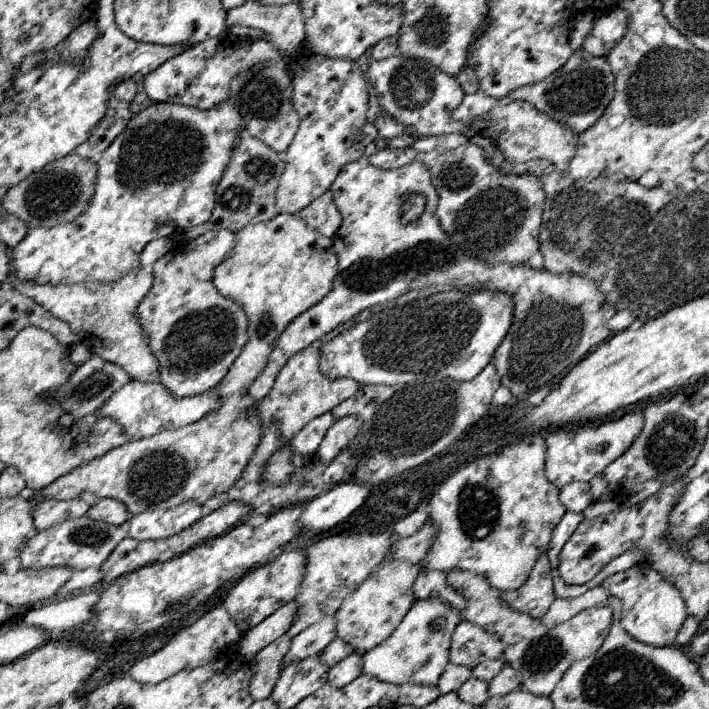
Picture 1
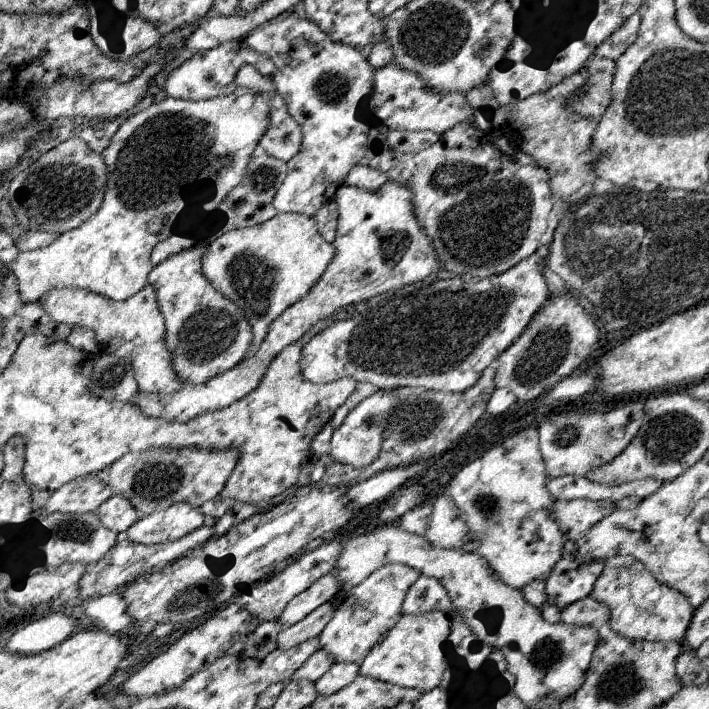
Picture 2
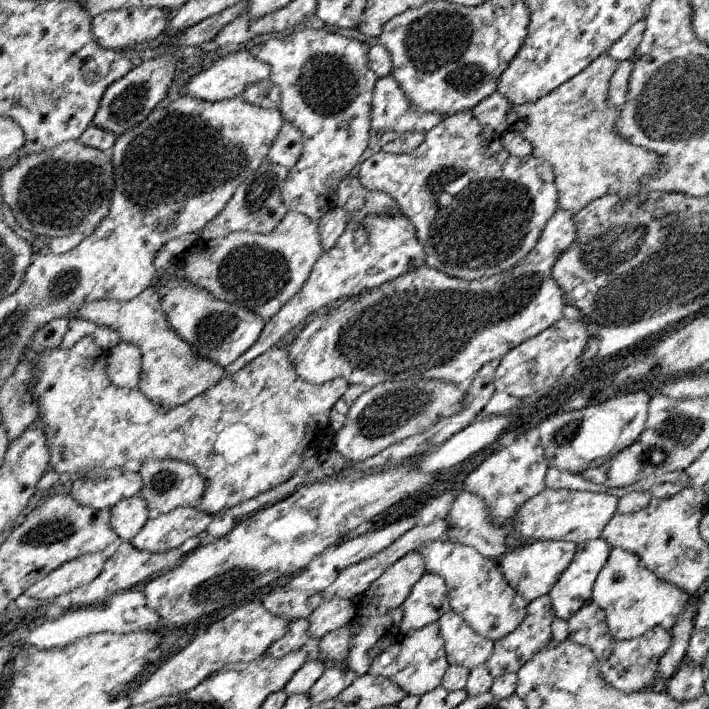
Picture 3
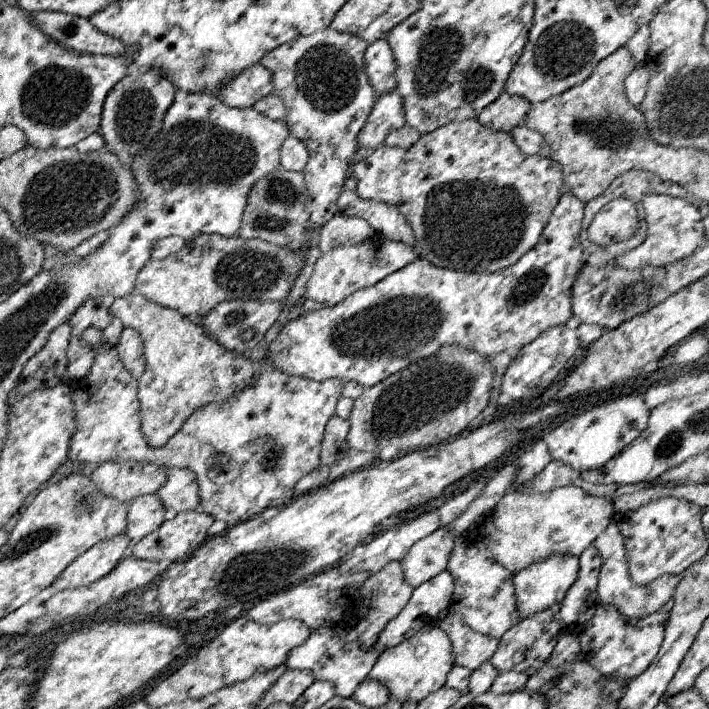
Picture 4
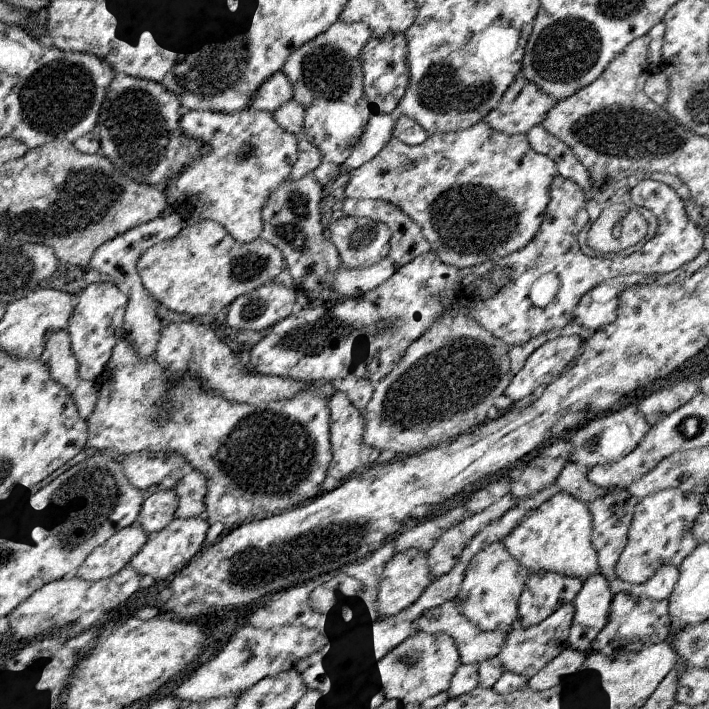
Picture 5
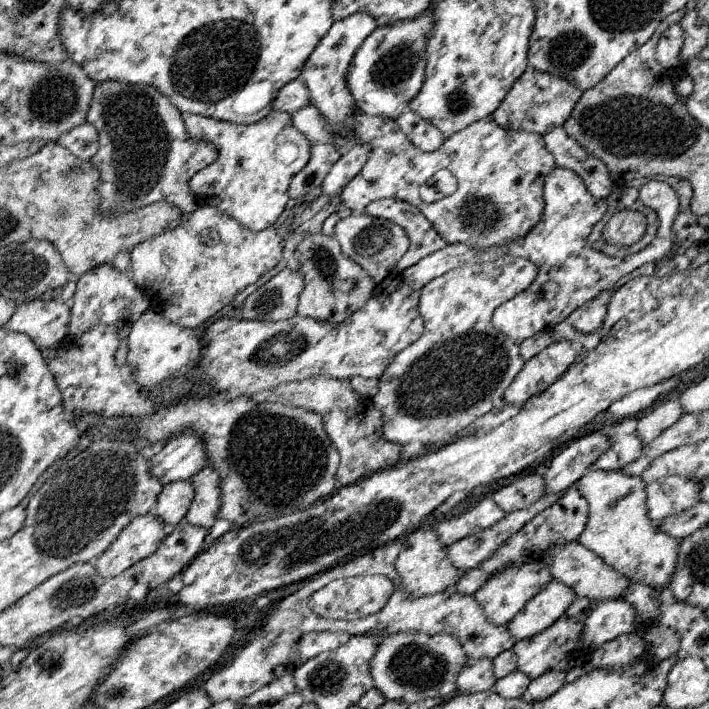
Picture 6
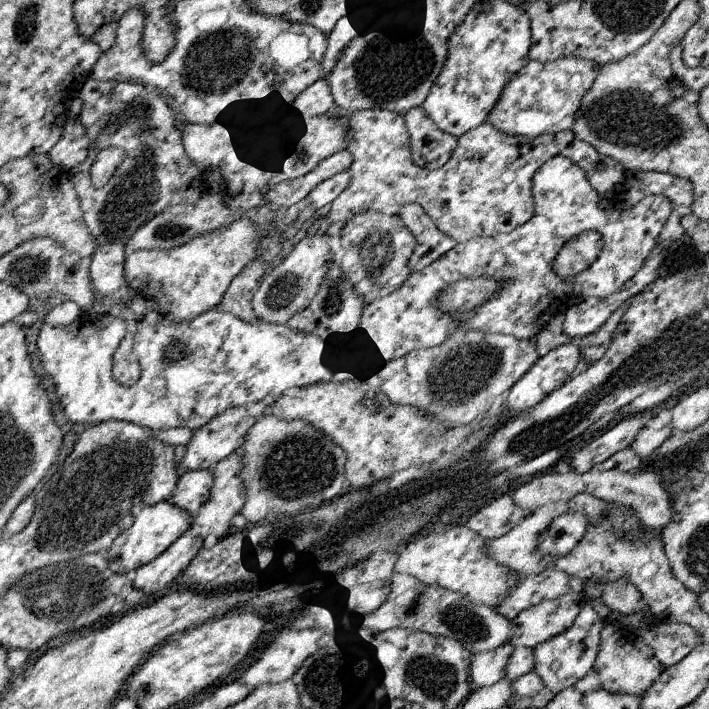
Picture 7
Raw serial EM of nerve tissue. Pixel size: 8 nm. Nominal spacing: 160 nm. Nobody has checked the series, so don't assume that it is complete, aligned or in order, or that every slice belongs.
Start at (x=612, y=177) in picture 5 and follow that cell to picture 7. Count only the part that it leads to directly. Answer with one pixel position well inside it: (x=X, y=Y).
(x=638, y=111)

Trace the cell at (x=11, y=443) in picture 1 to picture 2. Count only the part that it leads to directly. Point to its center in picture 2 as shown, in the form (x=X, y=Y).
(x=44, y=397)

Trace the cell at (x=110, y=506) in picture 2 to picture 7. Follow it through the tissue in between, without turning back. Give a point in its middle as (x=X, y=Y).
(x=195, y=488)

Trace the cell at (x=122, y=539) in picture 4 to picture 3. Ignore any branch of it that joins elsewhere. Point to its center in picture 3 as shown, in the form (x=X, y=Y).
(x=82, y=571)

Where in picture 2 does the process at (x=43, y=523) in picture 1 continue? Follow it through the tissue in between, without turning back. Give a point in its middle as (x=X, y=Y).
(x=84, y=495)

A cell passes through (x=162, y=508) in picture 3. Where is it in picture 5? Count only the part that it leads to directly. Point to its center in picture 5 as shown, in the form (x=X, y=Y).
(x=193, y=489)

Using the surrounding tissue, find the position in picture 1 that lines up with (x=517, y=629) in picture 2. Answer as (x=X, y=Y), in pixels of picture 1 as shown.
(x=517, y=629)

